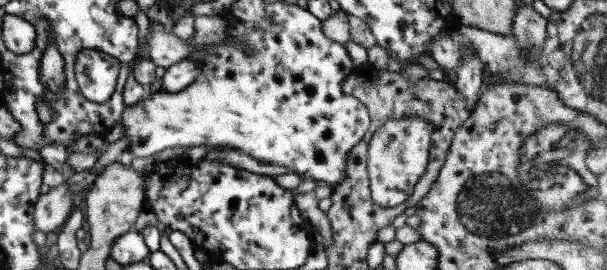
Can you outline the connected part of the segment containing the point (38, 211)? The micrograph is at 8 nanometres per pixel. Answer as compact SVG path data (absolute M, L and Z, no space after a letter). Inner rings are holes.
M66 183L51 188L47 194L41 194L34 205L33 217L36 229L51 234L66 222L77 202L77 197L69 192Z

